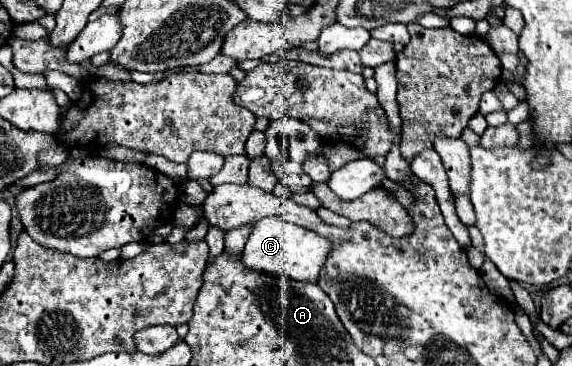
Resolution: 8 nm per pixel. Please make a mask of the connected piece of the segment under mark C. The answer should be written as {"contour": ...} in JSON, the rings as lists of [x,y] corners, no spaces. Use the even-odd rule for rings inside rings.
{"contour":[[[265,217],[255,223],[247,245],[243,249],[243,263],[251,269],[265,273],[277,273],[281,277],[291,277],[303,283],[315,283],[321,267],[325,265],[329,253],[337,247],[337,241],[321,237],[309,229],[301,229],[293,223],[281,221],[281,217]]]}

